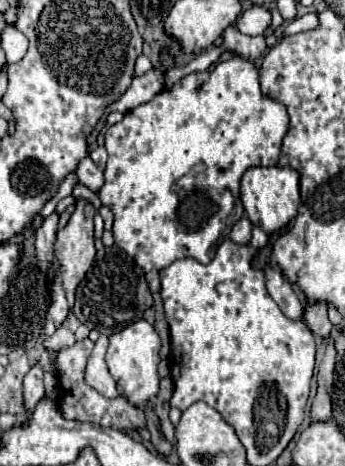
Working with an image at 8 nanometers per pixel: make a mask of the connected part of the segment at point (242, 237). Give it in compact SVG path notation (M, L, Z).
M244 216L240 222L236 222L236 226L230 232L230 240L242 246L250 244L250 232L252 232L252 222Z

